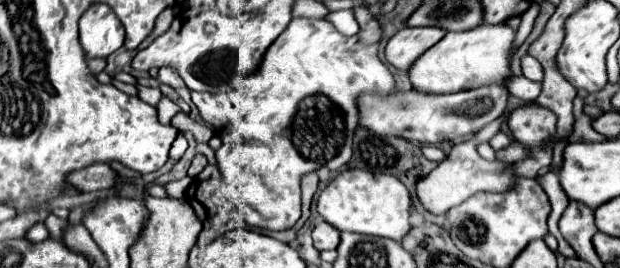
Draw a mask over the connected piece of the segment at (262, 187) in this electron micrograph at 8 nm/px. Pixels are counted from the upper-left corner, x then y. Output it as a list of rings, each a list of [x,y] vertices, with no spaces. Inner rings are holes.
[[[294,17],[288,23],[286,31],[274,41],[274,47],[270,47],[266,51],[260,69],[254,75],[238,79],[238,89],[228,91],[228,93],[192,93],[192,101],[196,103],[202,119],[208,125],[212,125],[222,139],[222,147],[220,147],[216,159],[218,159],[218,167],[220,167],[220,173],[224,179],[226,197],[244,213],[246,221],[252,227],[260,227],[260,229],[268,229],[268,231],[282,231],[282,229],[294,227],[294,223],[300,219],[300,179],[302,179],[302,175],[316,171],[324,163],[330,163],[330,169],[336,171],[350,161],[350,157],[352,157],[352,135],[358,127],[358,97],[364,93],[386,95],[392,91],[392,87],[394,87],[394,77],[388,71],[388,67],[378,59],[378,45],[362,45],[362,43],[358,43],[358,37],[344,37],[342,33],[336,31],[336,27],[328,19]]]

